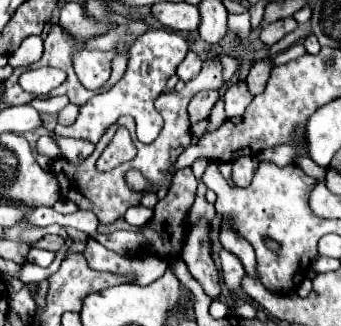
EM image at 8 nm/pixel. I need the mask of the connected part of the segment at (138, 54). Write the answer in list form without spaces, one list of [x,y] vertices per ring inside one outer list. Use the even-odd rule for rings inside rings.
[[[149,29],[145,31],[135,43],[129,45],[129,49],[125,49],[125,57],[127,57],[127,71],[123,75],[121,81],[117,81],[107,93],[99,93],[93,99],[89,99],[81,111],[79,117],[73,125],[57,125],[55,127],[55,135],[63,135],[63,137],[75,137],[75,139],[89,139],[93,143],[97,143],[101,139],[101,135],[105,133],[105,127],[113,125],[121,115],[131,115],[133,119],[137,119],[137,135],[141,143],[151,143],[157,139],[157,135],[161,133],[163,127],[163,117],[157,113],[157,109],[153,107],[155,99],[165,91],[165,83],[171,75],[175,75],[179,63],[185,59],[189,47],[187,41],[177,35],[177,33],[169,33],[165,29]]]

